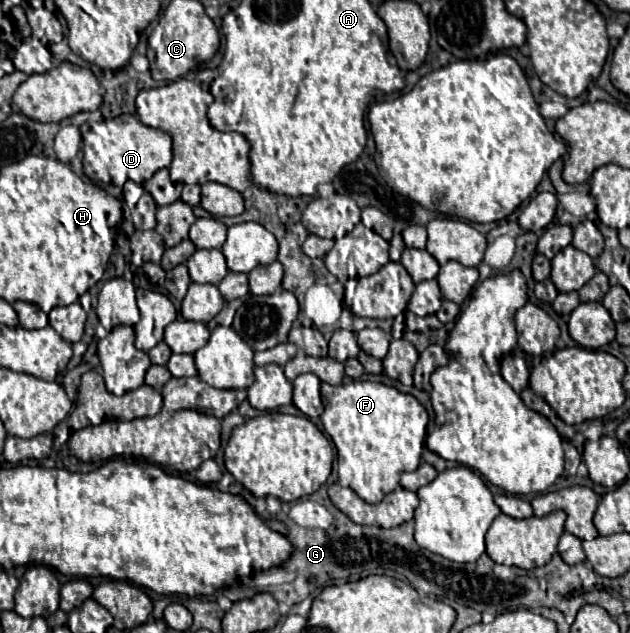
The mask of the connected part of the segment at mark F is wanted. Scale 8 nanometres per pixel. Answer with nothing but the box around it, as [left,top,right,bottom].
[321,380,429,503]

